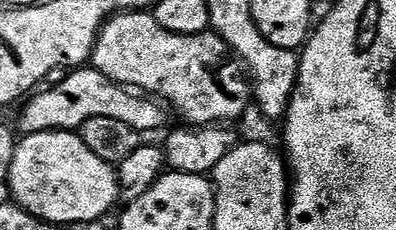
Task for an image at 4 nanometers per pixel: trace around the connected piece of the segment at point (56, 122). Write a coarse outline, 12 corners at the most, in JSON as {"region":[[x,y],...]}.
{"region":[[92,66],[24,101],[20,130],[72,132],[119,118],[142,134],[165,124],[156,99]]}

